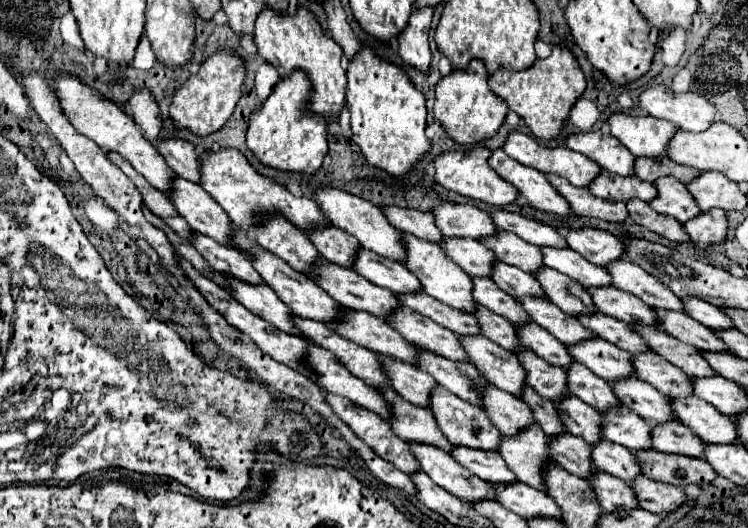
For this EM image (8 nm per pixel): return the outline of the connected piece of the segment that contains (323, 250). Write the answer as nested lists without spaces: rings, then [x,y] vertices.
[[[332,224],[318,232],[308,232],[308,238],[326,260],[332,260],[332,264],[340,264],[342,268],[352,268],[352,260],[356,252],[360,252],[360,242]]]

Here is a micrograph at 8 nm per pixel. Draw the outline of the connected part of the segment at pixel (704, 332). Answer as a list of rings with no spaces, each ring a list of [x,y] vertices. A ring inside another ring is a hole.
[[[656,310],[656,314],[660,316],[660,328],[672,338],[694,344],[704,352],[730,352],[728,346],[716,336],[716,332],[704,328],[704,324],[700,324],[698,320],[692,320],[690,316],[672,310]]]

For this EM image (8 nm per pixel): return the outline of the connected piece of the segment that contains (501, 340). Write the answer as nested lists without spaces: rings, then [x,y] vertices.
[[[484,306],[476,308],[474,316],[476,316],[476,320],[480,322],[482,334],[484,334],[486,338],[490,338],[492,342],[496,342],[498,346],[502,346],[504,350],[516,352],[516,348],[524,348],[524,346],[520,344],[516,326],[514,326],[512,322],[508,322],[508,320],[504,320],[502,316],[490,312],[490,310],[484,308]]]

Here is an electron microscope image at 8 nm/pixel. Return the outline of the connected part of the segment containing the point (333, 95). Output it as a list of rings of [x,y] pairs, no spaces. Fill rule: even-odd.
[[[298,8],[294,16],[264,10],[256,20],[254,44],[258,54],[278,70],[280,78],[290,76],[294,70],[306,72],[312,86],[312,96],[308,98],[308,110],[312,114],[338,116],[344,110],[346,72],[340,68],[342,48],[330,36],[322,34],[318,20],[306,8]]]

